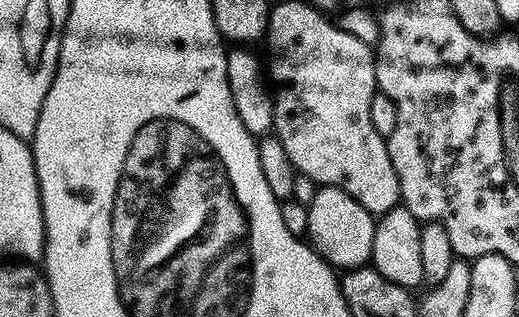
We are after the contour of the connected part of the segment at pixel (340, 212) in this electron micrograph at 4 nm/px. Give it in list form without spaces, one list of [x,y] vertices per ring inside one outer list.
[[[328,185],[316,188],[307,205],[306,240],[312,249],[339,271],[364,268],[371,260],[376,214],[365,211],[353,195]]]

